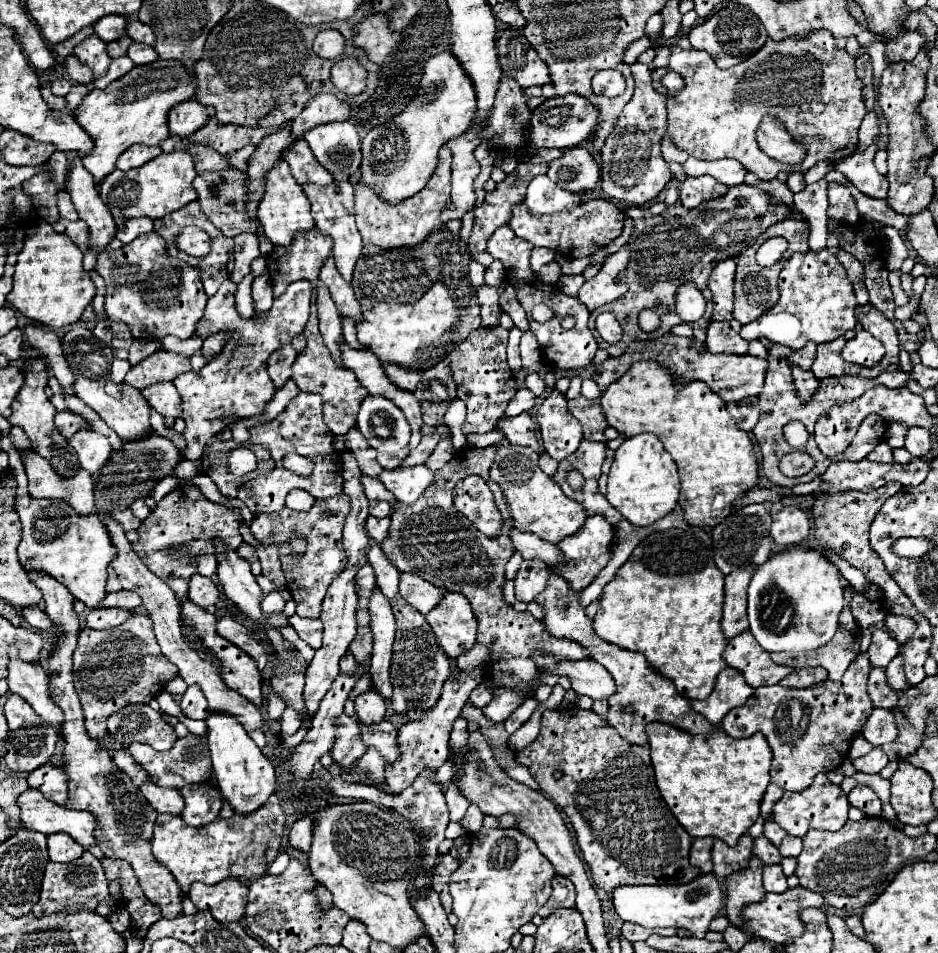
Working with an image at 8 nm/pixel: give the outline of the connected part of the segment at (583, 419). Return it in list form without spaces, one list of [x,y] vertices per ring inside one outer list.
[[[569,401],[569,411],[583,425],[583,439],[607,441],[603,437],[607,423],[605,423],[605,415],[601,413],[601,409],[577,409],[575,403]]]

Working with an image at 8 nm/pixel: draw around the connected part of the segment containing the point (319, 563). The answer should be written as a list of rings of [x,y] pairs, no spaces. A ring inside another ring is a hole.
[[[345,493],[329,497],[329,499],[317,499],[307,513],[297,513],[293,509],[281,509],[277,513],[263,513],[253,517],[251,523],[251,533],[255,539],[265,541],[273,537],[277,543],[285,543],[293,531],[301,533],[309,545],[307,551],[301,559],[293,559],[291,555],[285,555],[281,559],[285,579],[287,579],[287,589],[291,591],[295,603],[297,603],[297,613],[301,617],[319,617],[319,605],[327,593],[327,587],[331,581],[345,569],[345,553],[341,545],[341,529],[345,523],[345,515],[349,513],[349,497]],[[323,511],[341,511],[335,515],[325,515]],[[281,517],[281,521],[279,521]]]

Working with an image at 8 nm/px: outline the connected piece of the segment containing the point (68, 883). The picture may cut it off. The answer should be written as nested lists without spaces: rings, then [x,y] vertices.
[[[85,851],[77,861],[73,863],[47,863],[45,875],[43,875],[43,887],[41,887],[41,897],[33,909],[37,917],[43,917],[43,913],[53,913],[53,911],[65,911],[69,905],[75,905],[77,899],[81,897],[95,897],[97,901],[107,897],[107,877],[101,867],[101,861]]]

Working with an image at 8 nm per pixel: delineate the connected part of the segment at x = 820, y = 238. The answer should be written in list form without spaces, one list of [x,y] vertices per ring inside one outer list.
[[[821,179],[813,185],[807,185],[803,191],[795,193],[795,209],[807,219],[811,227],[809,247],[813,251],[825,249],[827,233],[829,233],[829,217],[827,217],[827,181]]]

